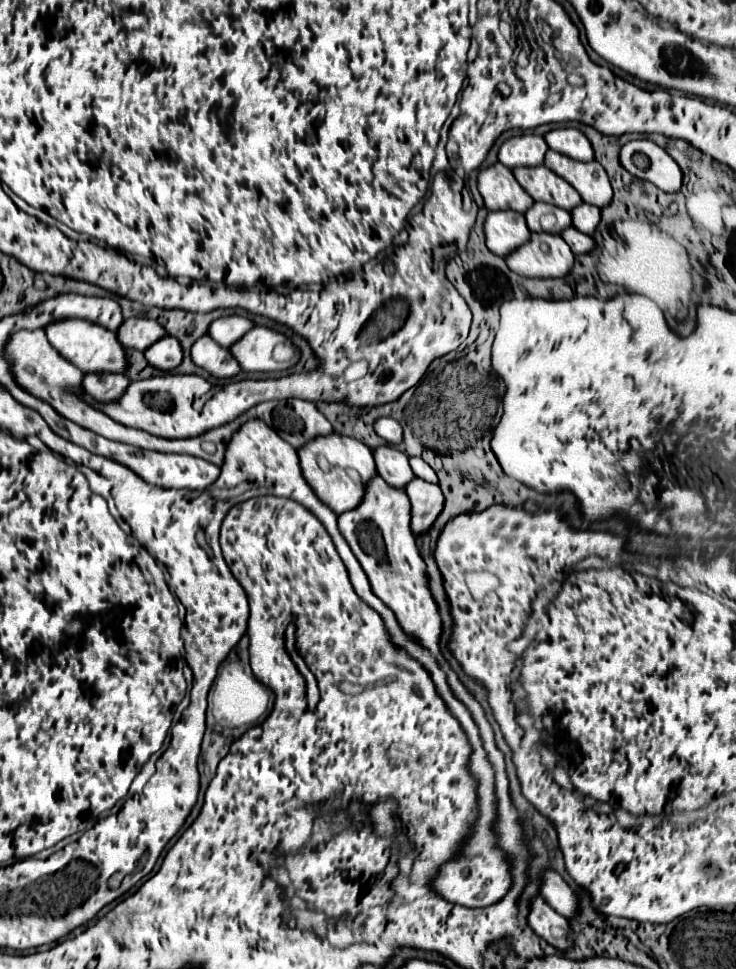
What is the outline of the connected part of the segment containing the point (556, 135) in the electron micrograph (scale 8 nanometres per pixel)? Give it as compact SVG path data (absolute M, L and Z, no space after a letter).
M554 129L544 135L544 141L548 143L548 149L562 153L566 157L572 157L576 161L592 161L592 145L578 129Z

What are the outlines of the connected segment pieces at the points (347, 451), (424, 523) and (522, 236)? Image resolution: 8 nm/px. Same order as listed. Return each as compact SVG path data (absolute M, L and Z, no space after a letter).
M340 433L320 435L308 441L308 445L304 443L298 449L298 459L300 459L302 477L306 479L306 483L312 487L316 497L324 505L328 505L336 515L348 509L354 509L364 497L366 481L370 481L370 477L376 475L372 451L362 441Z
M414 477L404 487L408 499L410 499L410 529L412 533L420 535L424 529L430 529L432 521L444 507L444 495L440 493L440 487L434 483L428 483L420 477Z
M492 211L484 223L486 247L500 257L506 257L530 237L530 229L526 227L524 215L508 211Z

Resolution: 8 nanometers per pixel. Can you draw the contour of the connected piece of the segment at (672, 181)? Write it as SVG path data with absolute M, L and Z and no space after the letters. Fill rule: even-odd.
M648 139L626 143L620 149L620 165L634 175L636 181L650 181L662 191L678 191L682 187L682 171L676 161Z

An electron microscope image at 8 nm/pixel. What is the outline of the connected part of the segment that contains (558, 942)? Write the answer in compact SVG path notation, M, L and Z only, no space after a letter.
M532 897L528 925L558 949L568 949L568 945L572 945L572 933L568 933L566 917L558 915L552 907L548 907L542 897Z

